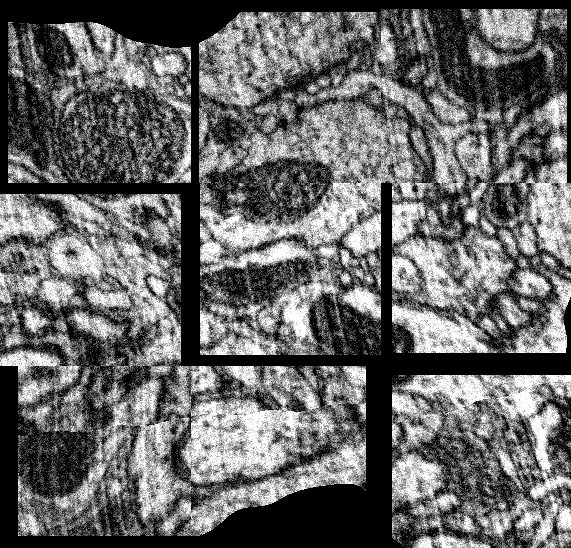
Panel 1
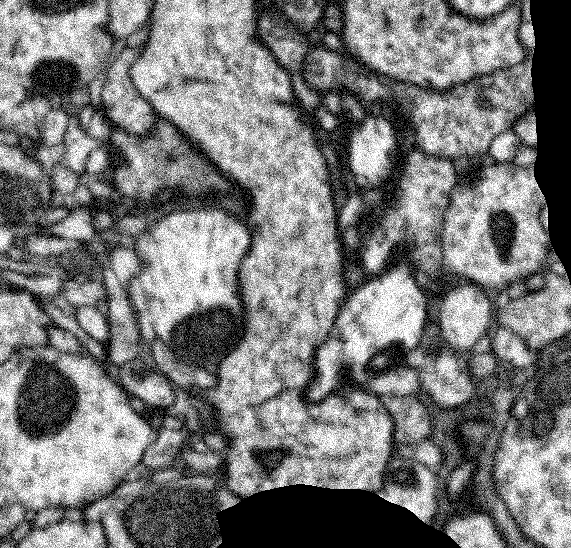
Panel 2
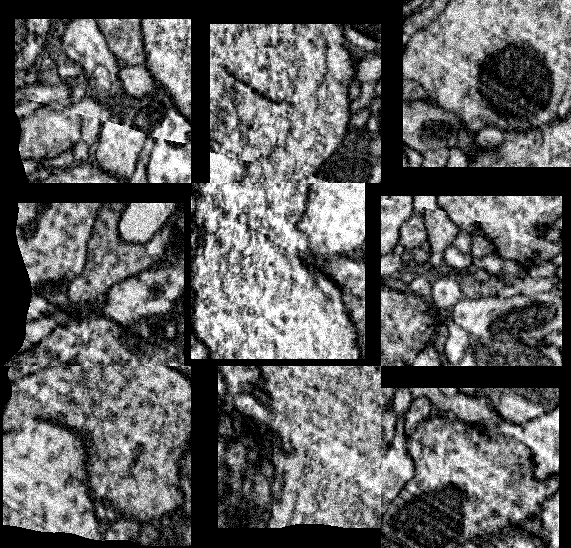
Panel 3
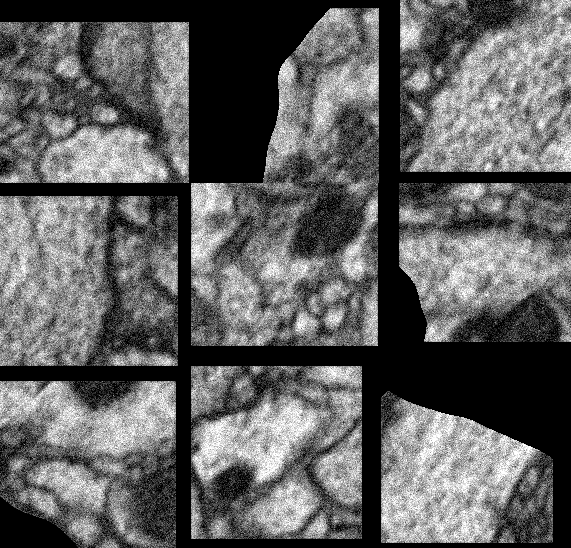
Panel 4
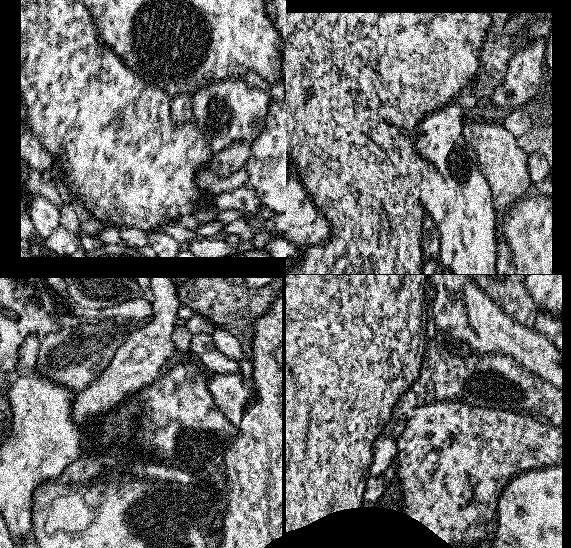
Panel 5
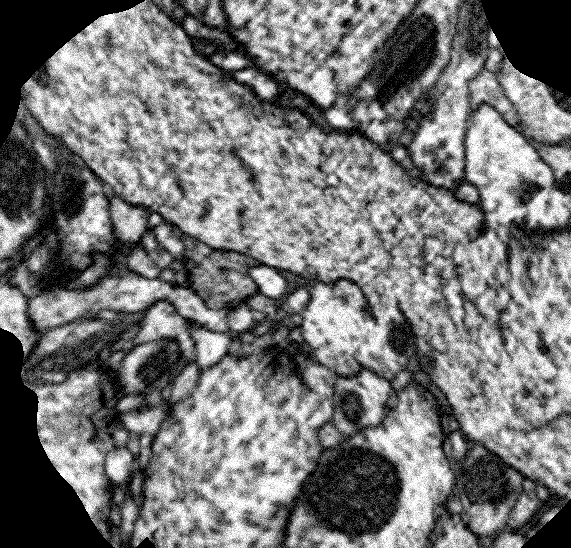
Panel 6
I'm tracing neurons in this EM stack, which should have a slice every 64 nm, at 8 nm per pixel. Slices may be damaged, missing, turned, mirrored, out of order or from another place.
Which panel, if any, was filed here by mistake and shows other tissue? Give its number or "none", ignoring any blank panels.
1

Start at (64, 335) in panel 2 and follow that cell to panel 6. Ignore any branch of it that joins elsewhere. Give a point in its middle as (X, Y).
(329, 437)

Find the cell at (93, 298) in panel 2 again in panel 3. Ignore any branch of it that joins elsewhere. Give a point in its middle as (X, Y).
(481, 246)

